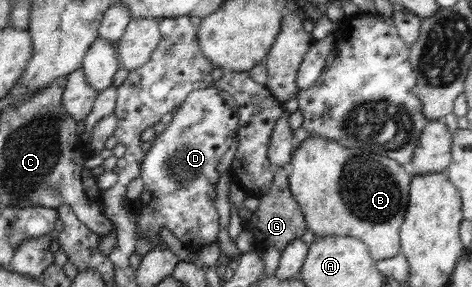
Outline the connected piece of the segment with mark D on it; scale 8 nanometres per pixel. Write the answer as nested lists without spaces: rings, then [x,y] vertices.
[[[217,86],[193,91],[186,104],[176,113],[165,131],[156,137],[143,163],[142,177],[145,182],[161,182],[161,186],[155,186],[152,202],[140,210],[139,234],[141,238],[149,238],[152,249],[155,249],[165,244],[161,232],[168,228],[178,238],[177,243],[183,242],[187,248],[196,250],[220,240],[221,214],[217,208],[221,182],[219,164],[227,156],[231,144],[235,142],[235,136],[239,134],[241,107],[230,92]]]

